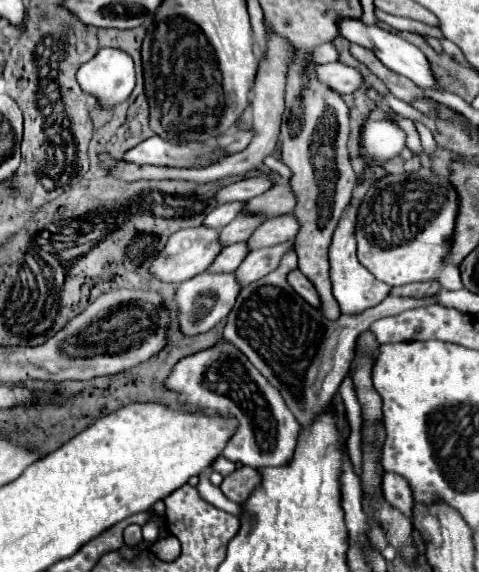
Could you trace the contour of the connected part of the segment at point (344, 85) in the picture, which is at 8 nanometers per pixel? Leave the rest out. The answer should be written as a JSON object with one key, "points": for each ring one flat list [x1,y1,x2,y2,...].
{"points":[[330,62,316,68,318,78,324,78,324,84,338,94,350,94,352,90,364,84,362,74,356,68,350,68,340,62]]}

